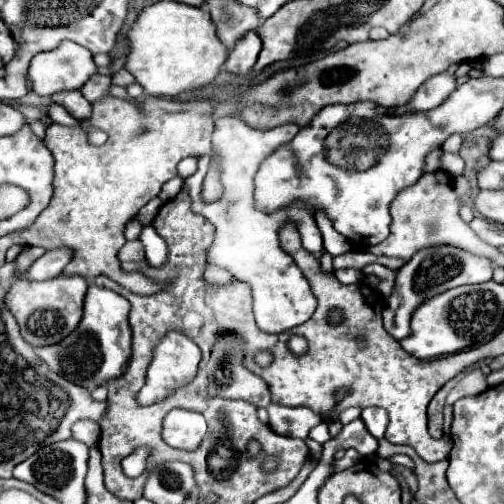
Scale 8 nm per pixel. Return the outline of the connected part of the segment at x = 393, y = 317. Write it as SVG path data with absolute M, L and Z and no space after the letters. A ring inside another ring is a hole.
M439 246L437 252L433 248L417 252L405 266L401 266L397 270L397 280L395 280L393 294L389 296L387 308L383 310L385 330L395 340L403 340L411 332L409 322L411 322L413 310L419 304L423 304L427 298L433 298L435 294L441 294L441 292L451 290L455 286L487 282L487 280L491 280L491 276L493 276L493 270L491 270L491 262L487 258L473 256L473 254L469 254L465 250L459 250L459 248L453 248L453 246Z

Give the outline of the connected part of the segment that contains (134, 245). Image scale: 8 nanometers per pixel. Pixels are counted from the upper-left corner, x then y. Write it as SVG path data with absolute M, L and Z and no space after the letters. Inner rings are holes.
M133 240L133 242L127 242L121 252L119 252L119 258L123 262L137 262L137 260L145 260L145 254L143 254L143 244L139 240Z

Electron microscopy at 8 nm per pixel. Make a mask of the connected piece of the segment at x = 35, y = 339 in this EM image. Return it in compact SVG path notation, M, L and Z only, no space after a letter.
M57 276L45 282L31 282L25 278L15 278L9 286L5 304L13 312L23 338L31 346L47 346L61 342L83 318L83 298L87 294L87 282L81 276Z

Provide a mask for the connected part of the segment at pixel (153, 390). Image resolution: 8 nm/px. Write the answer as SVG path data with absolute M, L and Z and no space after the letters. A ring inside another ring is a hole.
M169 332L159 342L159 346L155 348L153 362L151 362L151 366L147 370L145 386L137 394L137 402L141 406L149 406L149 404L161 402L165 396L173 394L179 386L189 384L195 378L195 374L197 374L199 362L201 362L201 350L199 350L199 346L193 340L189 340L185 334L181 334L181 332Z

